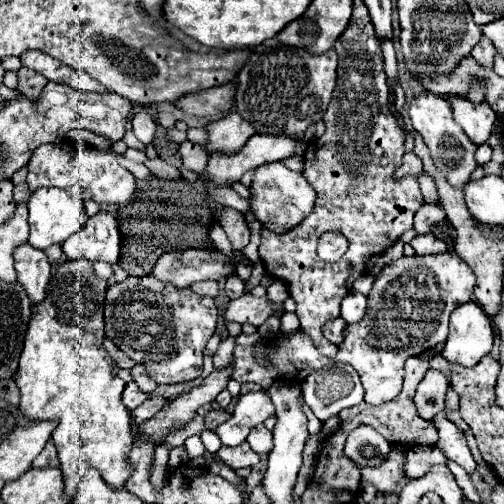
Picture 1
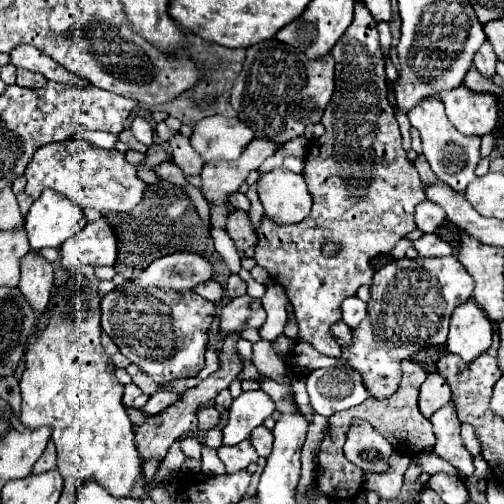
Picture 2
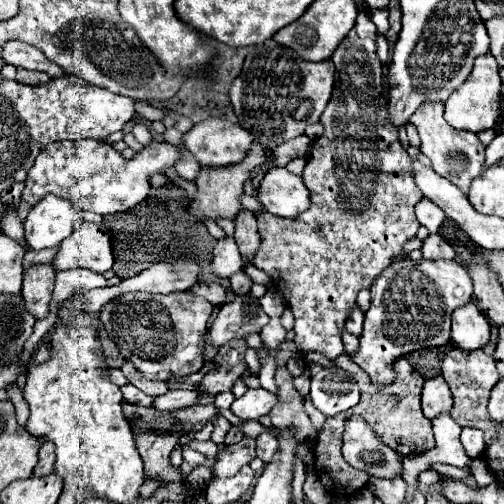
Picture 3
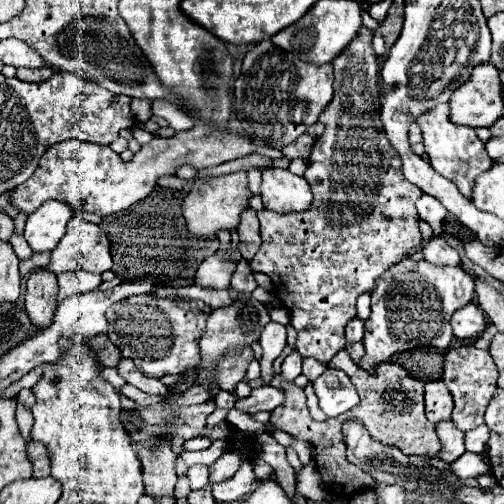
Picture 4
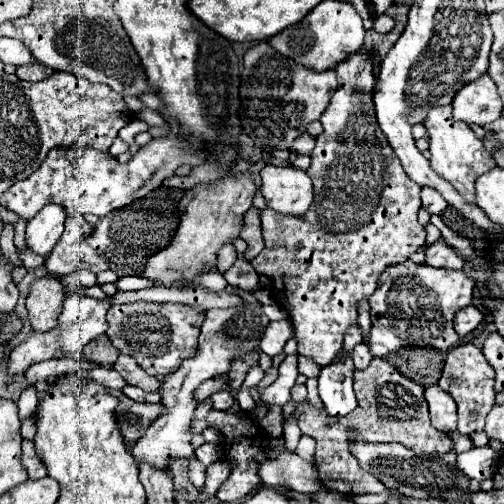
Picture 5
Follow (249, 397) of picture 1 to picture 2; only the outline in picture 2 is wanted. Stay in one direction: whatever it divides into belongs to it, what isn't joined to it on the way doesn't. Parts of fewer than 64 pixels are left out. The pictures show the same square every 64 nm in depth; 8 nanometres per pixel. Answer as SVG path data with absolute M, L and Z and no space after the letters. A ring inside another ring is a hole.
M242 392L230 406L230 418L224 428L224 444L238 444L250 438L250 432L274 412L272 398L262 392Z

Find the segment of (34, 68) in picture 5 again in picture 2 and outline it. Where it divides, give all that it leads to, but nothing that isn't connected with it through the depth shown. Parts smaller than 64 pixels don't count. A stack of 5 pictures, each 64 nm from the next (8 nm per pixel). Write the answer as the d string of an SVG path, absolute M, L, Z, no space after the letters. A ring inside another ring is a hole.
M18 68L18 70L16 70L16 76L18 76L16 84L18 84L18 86L26 86L26 88L36 88L36 86L40 88L40 86L44 86L44 84L48 82L46 76L42 76L42 74L38 74L38 72L24 70L24 68Z

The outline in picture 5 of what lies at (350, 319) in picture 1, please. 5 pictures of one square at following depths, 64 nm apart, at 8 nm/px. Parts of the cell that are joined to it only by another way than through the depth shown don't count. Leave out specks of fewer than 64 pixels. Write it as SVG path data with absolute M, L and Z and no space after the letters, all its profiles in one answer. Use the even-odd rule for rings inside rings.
M356 326L352 328L352 332L348 332L348 336L344 336L344 346L342 346L344 358L340 362L330 362L320 370L318 394L330 416L346 416L356 408L356 396L352 390L354 386L352 350L360 342L362 342L362 334Z

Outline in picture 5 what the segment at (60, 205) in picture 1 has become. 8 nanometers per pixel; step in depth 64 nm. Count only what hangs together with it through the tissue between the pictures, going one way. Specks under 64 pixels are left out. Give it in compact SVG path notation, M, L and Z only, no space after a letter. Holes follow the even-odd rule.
M48 204L44 212L38 212L32 220L28 220L26 228L26 244L32 252L40 256L48 256L56 242L64 232L66 212L58 204Z

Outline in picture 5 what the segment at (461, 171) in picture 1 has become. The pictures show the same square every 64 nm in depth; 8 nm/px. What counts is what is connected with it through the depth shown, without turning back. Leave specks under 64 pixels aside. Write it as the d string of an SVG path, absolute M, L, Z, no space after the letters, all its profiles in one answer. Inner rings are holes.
M450 106L432 108L432 112L428 112L428 118L424 120L424 126L430 136L430 154L432 154L430 164L432 164L434 172L438 176L442 176L446 182L450 182L466 202L474 204L476 202L474 200L476 178L490 172L496 166L496 162L484 150L482 142L476 138L476 134L470 130L470 126L460 120L454 120Z

